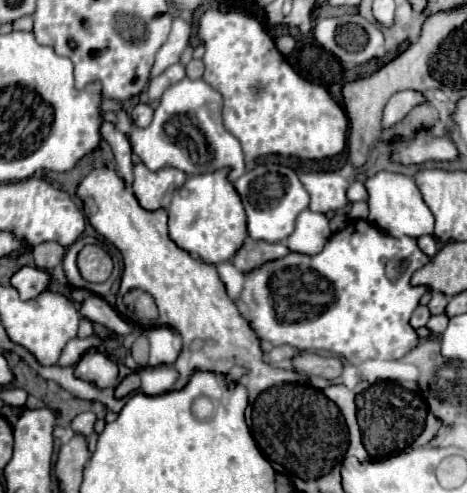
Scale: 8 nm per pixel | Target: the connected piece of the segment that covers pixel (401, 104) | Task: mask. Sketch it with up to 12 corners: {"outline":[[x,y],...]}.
{"outline":[[394,93],[384,109],[384,127],[392,127],[422,103],[422,93]]}

